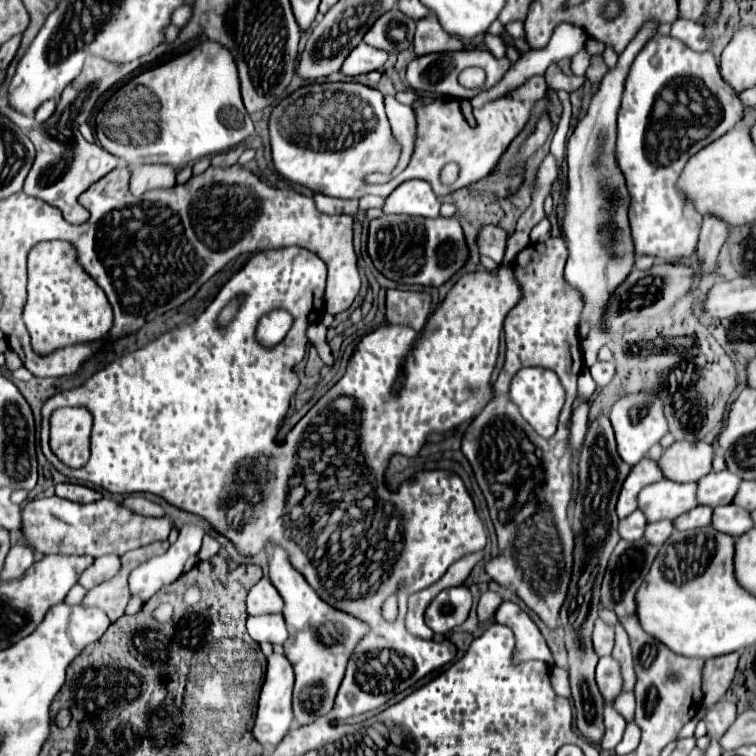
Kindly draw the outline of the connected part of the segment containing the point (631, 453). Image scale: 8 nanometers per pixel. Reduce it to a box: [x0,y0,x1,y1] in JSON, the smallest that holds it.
[611,393,667,465]

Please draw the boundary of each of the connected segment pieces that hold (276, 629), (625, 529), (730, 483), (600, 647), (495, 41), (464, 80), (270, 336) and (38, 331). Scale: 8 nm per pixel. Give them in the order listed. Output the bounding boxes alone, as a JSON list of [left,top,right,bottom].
[[247,613,289,643],[617,511,647,541],[697,471,741,507],[593,619,615,657],[485,35,505,57],[458,68,485,88],[257,311,291,347],[23,241,113,355]]

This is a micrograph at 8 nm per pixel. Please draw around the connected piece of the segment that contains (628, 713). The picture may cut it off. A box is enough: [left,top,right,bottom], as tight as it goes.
[615,693,635,721]

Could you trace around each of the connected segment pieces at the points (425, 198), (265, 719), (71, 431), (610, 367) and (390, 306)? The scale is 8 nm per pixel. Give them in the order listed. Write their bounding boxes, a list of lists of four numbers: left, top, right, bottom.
[[383,181,441,217],[253,653,295,751],[51,407,91,469],[589,361,615,387],[387,291,431,329]]

